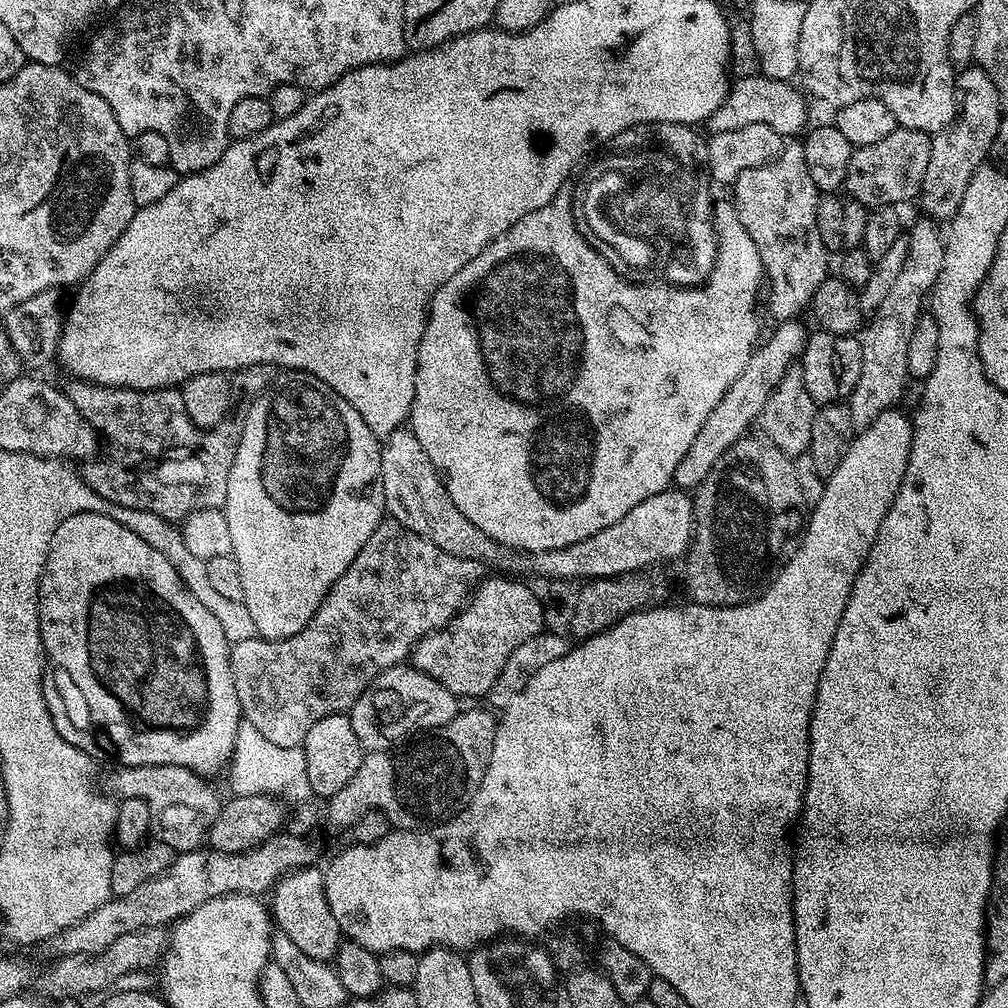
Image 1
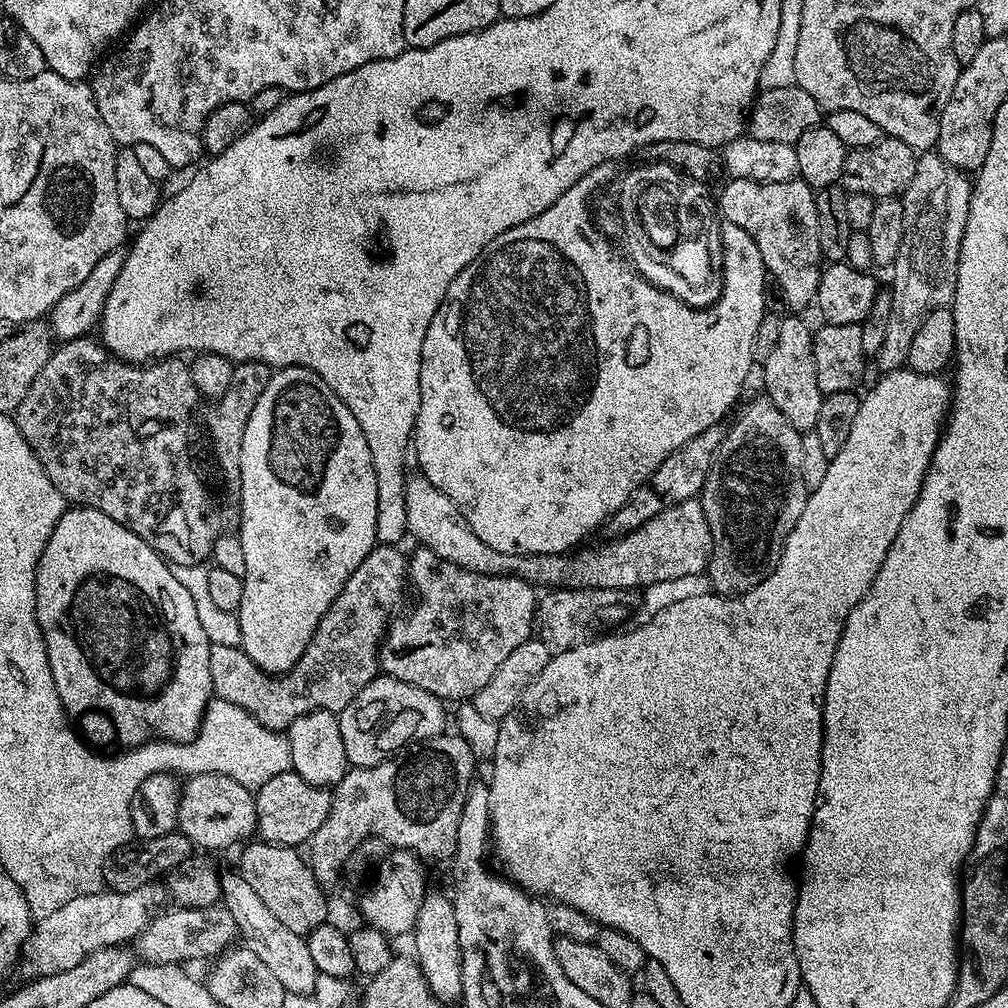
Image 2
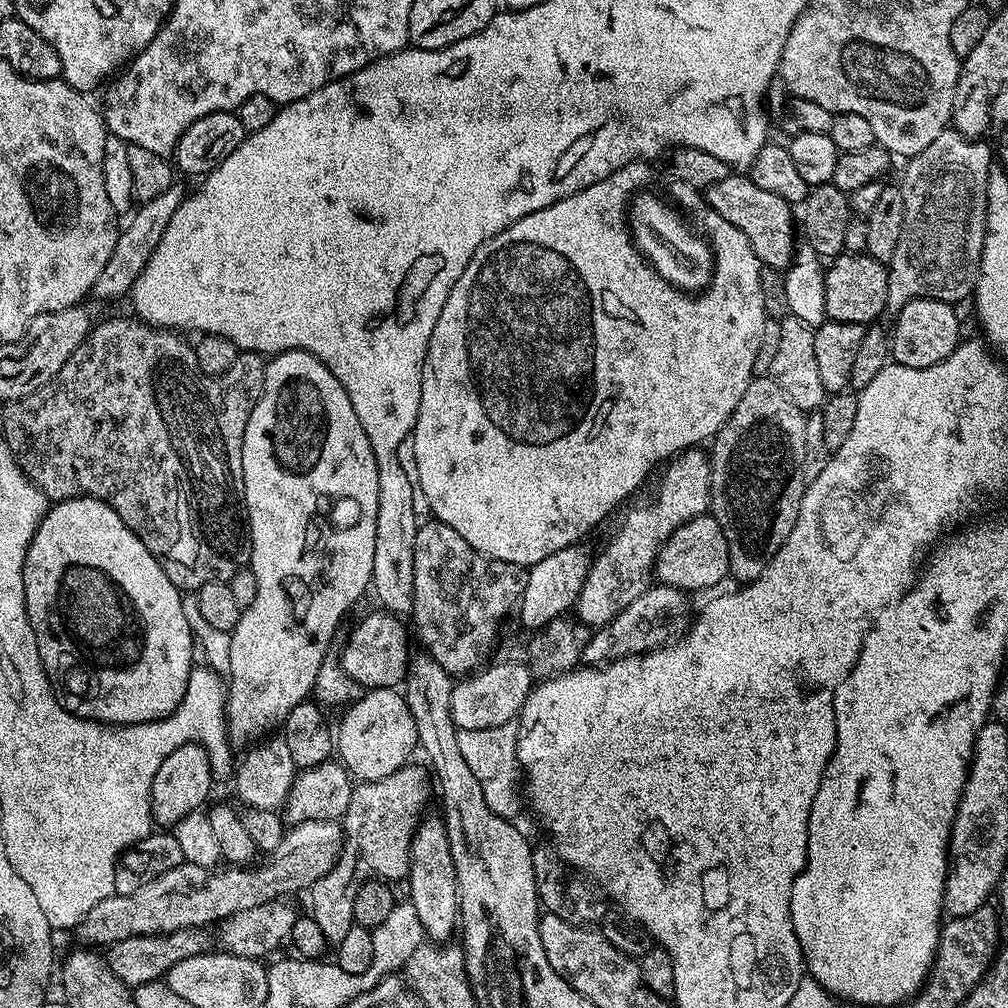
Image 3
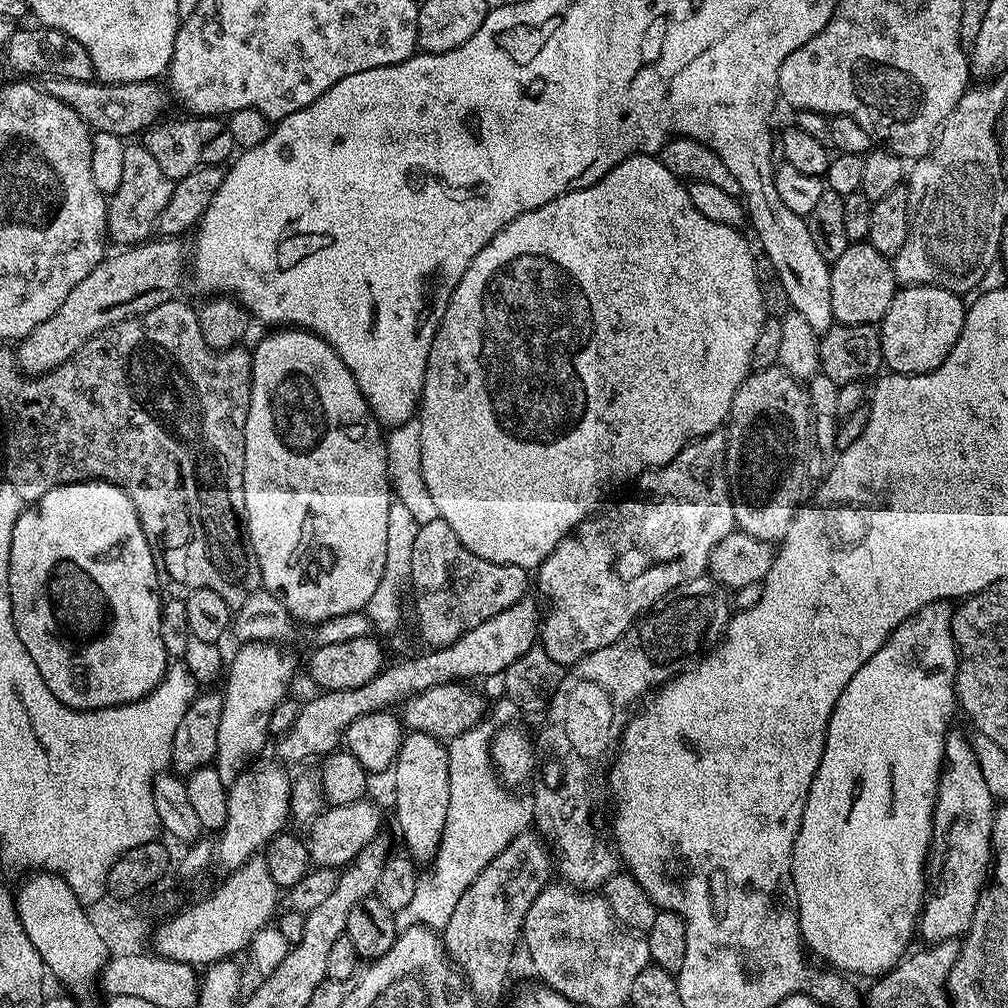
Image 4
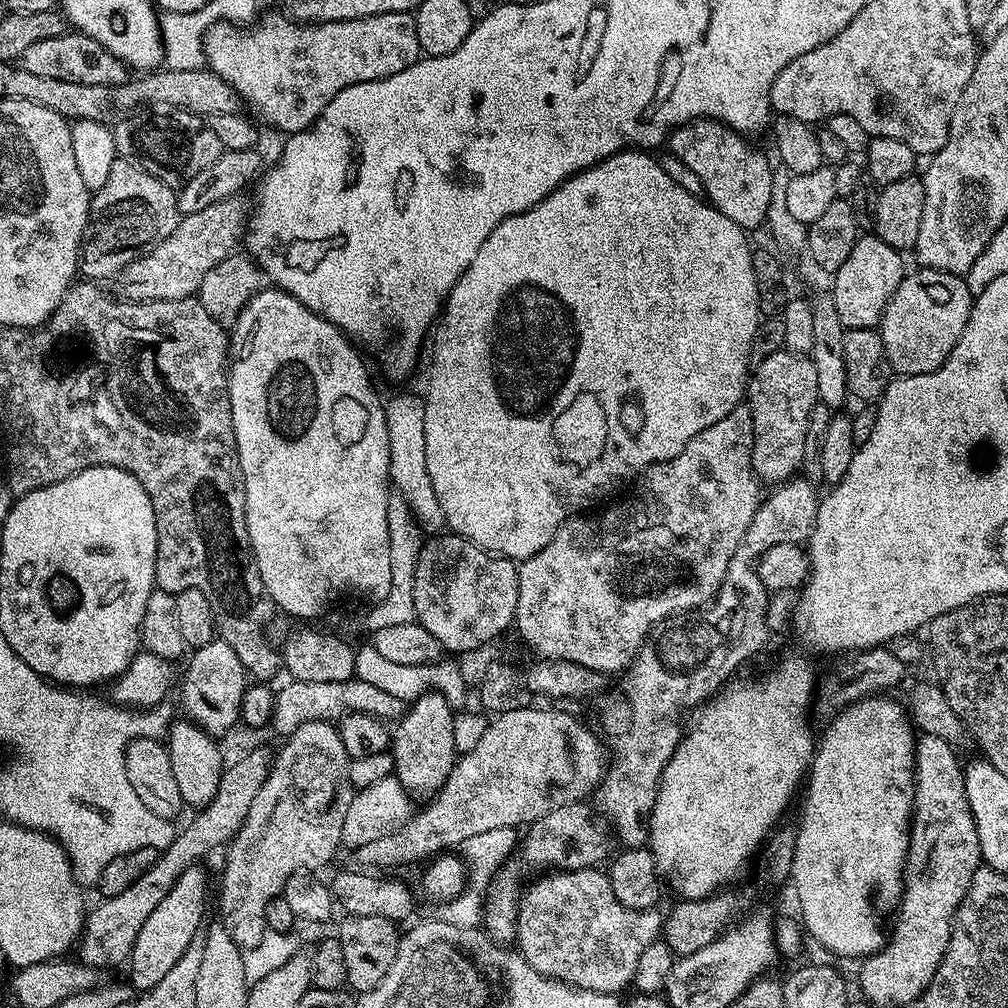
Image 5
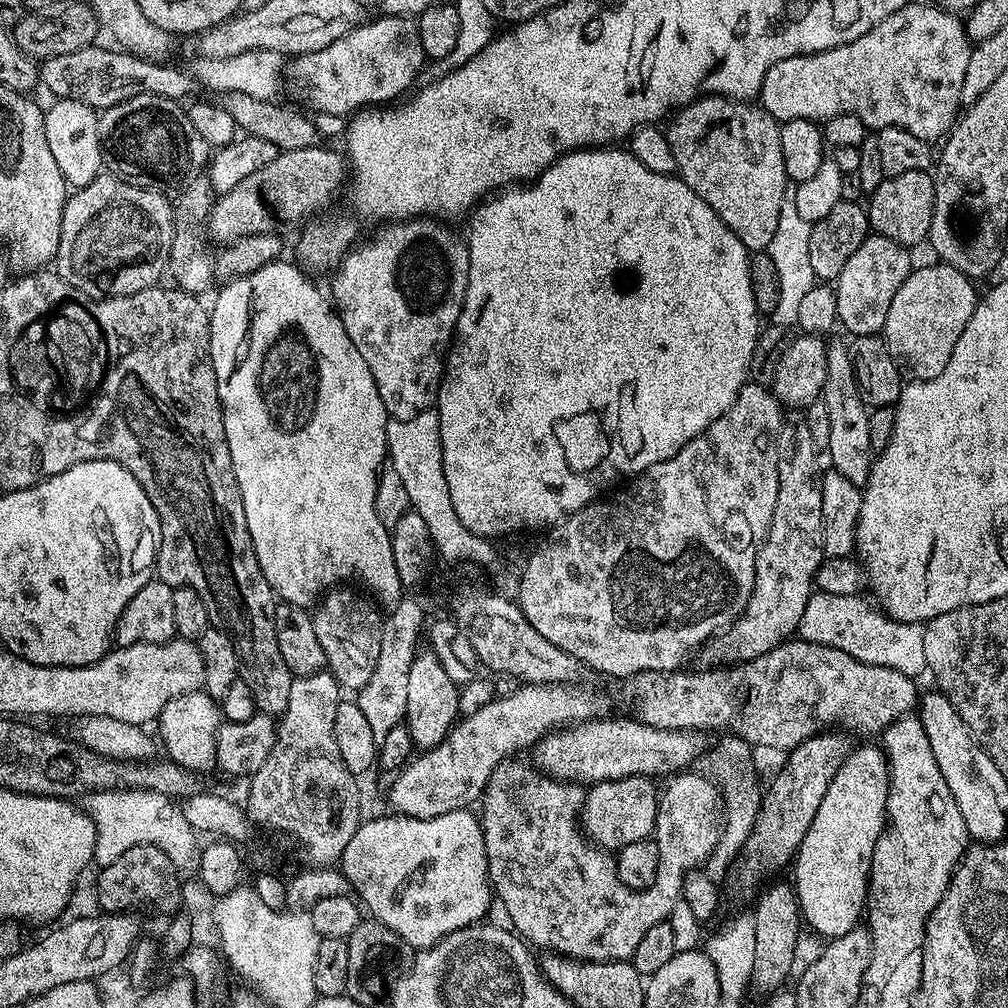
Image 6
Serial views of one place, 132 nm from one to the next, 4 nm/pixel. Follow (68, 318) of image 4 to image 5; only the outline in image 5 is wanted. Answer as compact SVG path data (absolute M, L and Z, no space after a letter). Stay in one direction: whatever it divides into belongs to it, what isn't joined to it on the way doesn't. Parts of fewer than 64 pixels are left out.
M240 198L214 202L214 206L206 206L198 214L181 216L174 226L174 234L166 238L154 250L150 250L142 258L130 262L127 268L115 277L114 285L118 291L119 299L137 304L147 300L181 300L187 296L195 297L200 290L202 278L206 278L207 272L214 270L222 258L233 255L237 251L236 243L241 243L246 232L246 221L250 215L249 205L243 204Z

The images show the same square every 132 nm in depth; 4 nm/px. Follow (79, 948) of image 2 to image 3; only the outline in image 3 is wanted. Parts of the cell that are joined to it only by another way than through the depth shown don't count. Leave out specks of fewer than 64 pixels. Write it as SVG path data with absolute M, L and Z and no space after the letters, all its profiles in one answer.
M311 820L291 825L285 831L282 842L274 851L267 853L259 862L247 866L220 866L215 870L182 863L174 866L174 870L166 870L166 874L158 874L154 882L146 882L146 886L134 890L134 894L111 896L80 919L78 933L85 945L107 946L114 942L122 942L122 938L135 936L160 936L163 932L177 932L183 928L203 929L203 924L215 925L230 914L238 914L238 910L250 910L250 906L262 906L271 900L295 897L295 892L311 889L313 884L322 878L336 864L344 847L344 833L341 825L335 820Z

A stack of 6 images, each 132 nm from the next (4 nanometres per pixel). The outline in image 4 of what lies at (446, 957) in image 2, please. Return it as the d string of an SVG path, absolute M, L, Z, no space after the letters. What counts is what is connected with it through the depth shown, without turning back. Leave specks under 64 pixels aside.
M409 731L396 755L396 824L407 855L417 865L428 866L435 858L450 805L450 775L447 747L425 732Z

